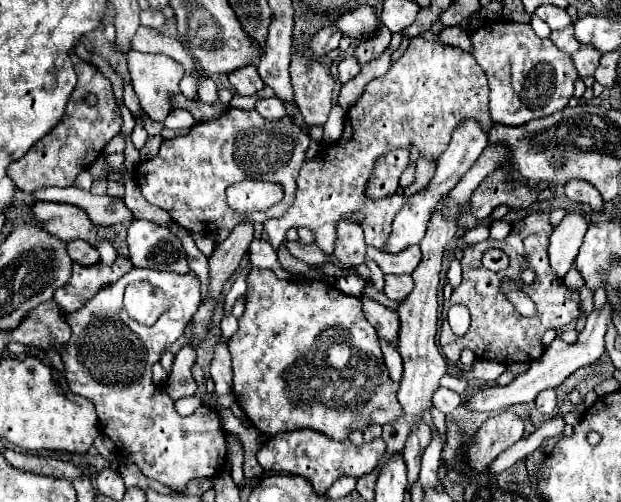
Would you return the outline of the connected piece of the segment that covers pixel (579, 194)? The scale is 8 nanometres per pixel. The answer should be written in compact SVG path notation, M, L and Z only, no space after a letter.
M568 180L566 186L566 196L572 202L582 202L582 204L590 204L596 212L600 212L604 208L604 200L600 196L600 192L596 192L596 188L592 188L592 184L588 184L586 180Z

